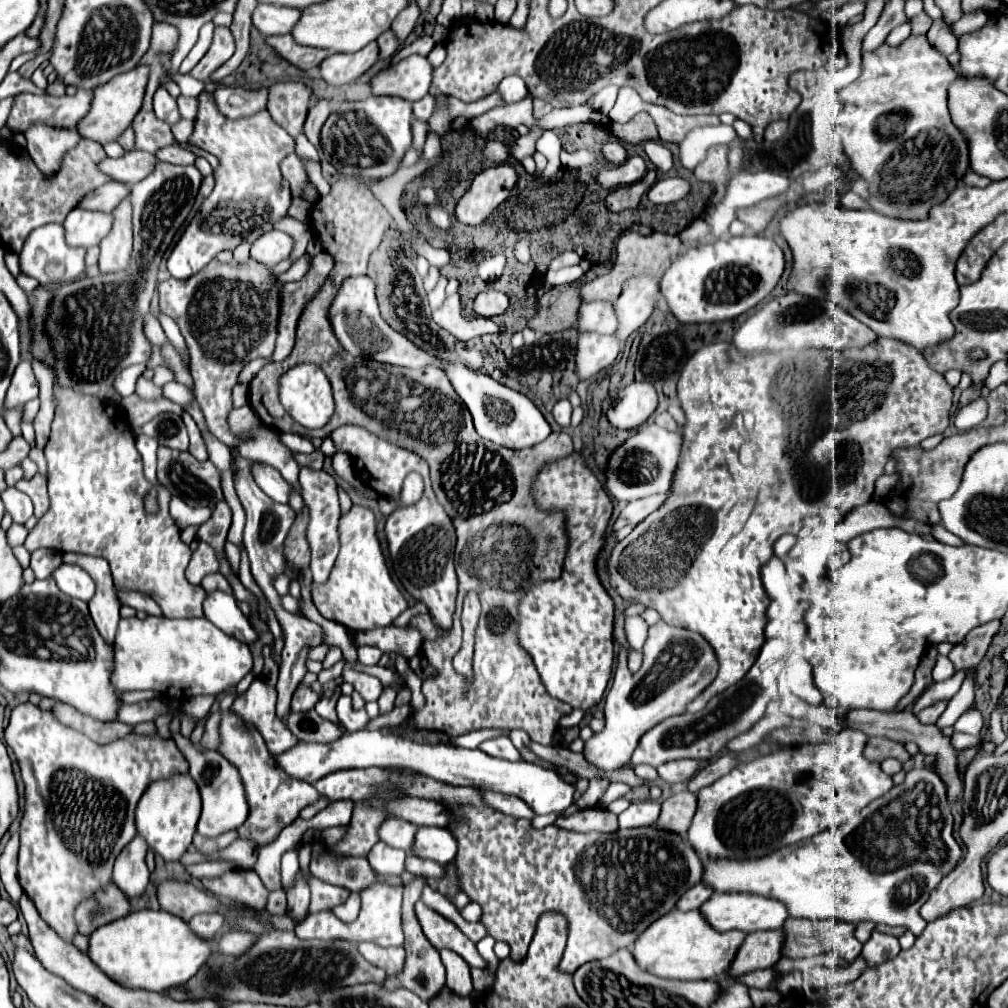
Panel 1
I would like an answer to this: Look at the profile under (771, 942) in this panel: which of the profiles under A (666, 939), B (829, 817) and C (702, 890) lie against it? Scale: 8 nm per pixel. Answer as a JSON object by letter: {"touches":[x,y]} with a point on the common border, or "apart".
{"A":{"touches":[735,954]},"B":"apart","C":"apart"}

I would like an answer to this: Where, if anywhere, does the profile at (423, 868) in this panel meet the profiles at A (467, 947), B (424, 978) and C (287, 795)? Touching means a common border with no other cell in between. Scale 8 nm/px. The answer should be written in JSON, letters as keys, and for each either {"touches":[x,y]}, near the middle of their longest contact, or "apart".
{"A":"apart","B":{"touches":[422,876]},"C":"apart"}

